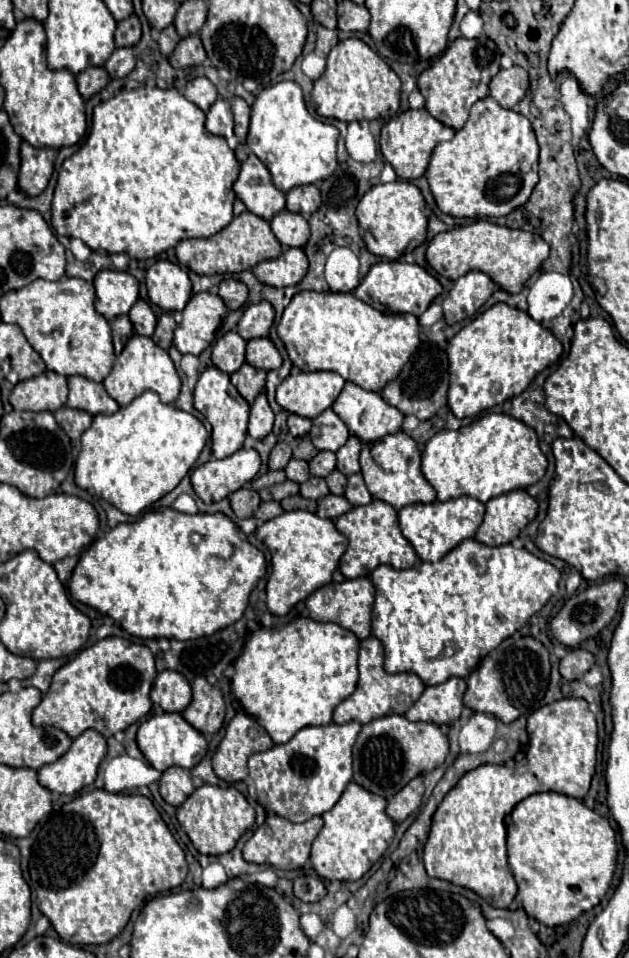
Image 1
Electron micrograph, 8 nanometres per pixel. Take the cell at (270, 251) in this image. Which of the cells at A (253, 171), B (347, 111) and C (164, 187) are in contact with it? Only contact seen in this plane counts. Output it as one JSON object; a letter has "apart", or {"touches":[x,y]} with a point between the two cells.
{"A":{"touches":[258,216]},"B":"apart","C":{"touches":[208,237]}}

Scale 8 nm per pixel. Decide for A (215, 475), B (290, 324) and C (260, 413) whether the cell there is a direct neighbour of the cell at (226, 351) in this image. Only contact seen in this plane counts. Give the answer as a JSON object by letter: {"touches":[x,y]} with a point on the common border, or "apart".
{"A":"apart","B":"apart","C":"apart"}

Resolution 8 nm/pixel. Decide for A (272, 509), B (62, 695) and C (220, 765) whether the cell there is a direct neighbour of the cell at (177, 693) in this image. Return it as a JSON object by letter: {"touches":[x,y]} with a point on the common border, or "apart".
{"A":"apart","B":{"touches":[150,691]},"C":"apart"}

